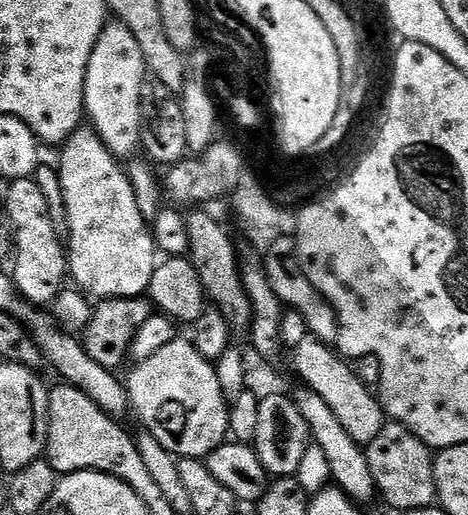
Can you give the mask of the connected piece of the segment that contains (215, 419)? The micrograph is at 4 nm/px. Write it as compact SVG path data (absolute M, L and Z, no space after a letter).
M176 340L156 356L148 356L148 360L137 363L130 374L130 379L125 379L124 385L130 395L130 405L133 413L138 413L138 418L143 422L145 433L156 436L168 452L178 458L205 458L214 449L223 445L227 441L230 429L230 412L228 409L228 399L220 388L218 371L215 363L210 362L200 352L196 352L193 341Z

